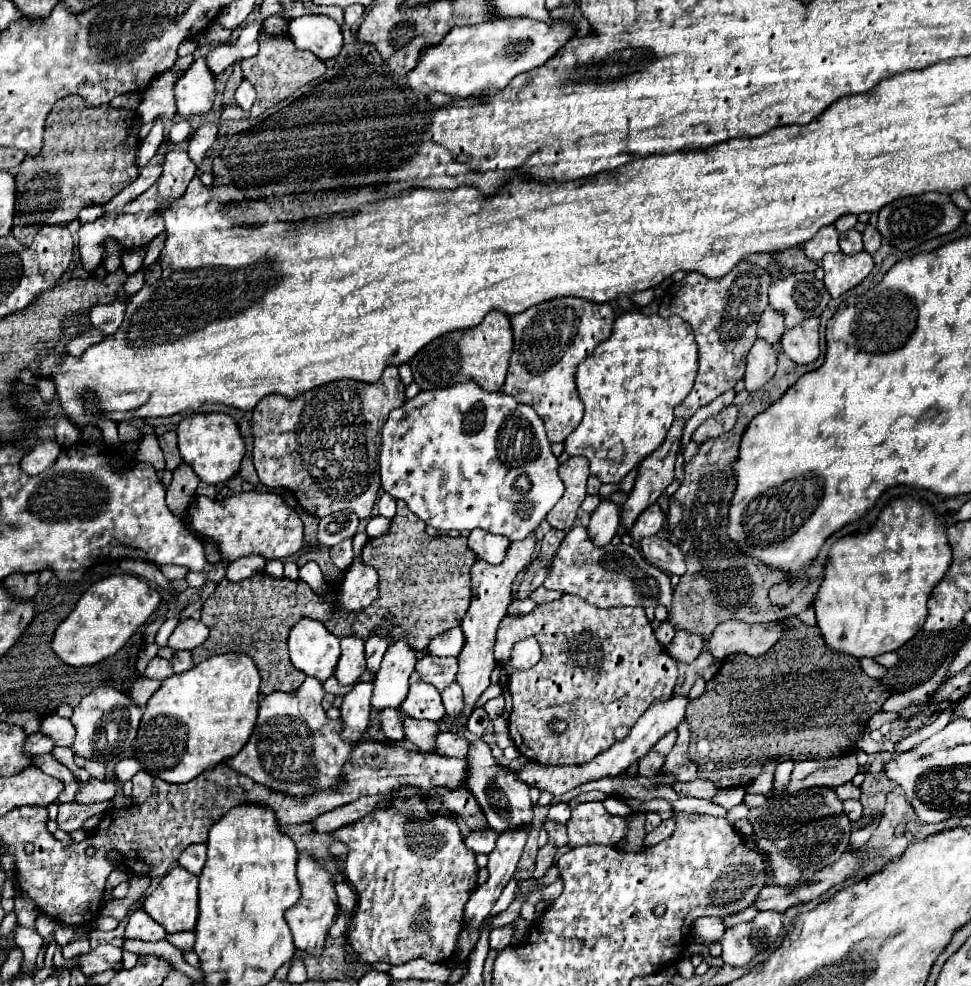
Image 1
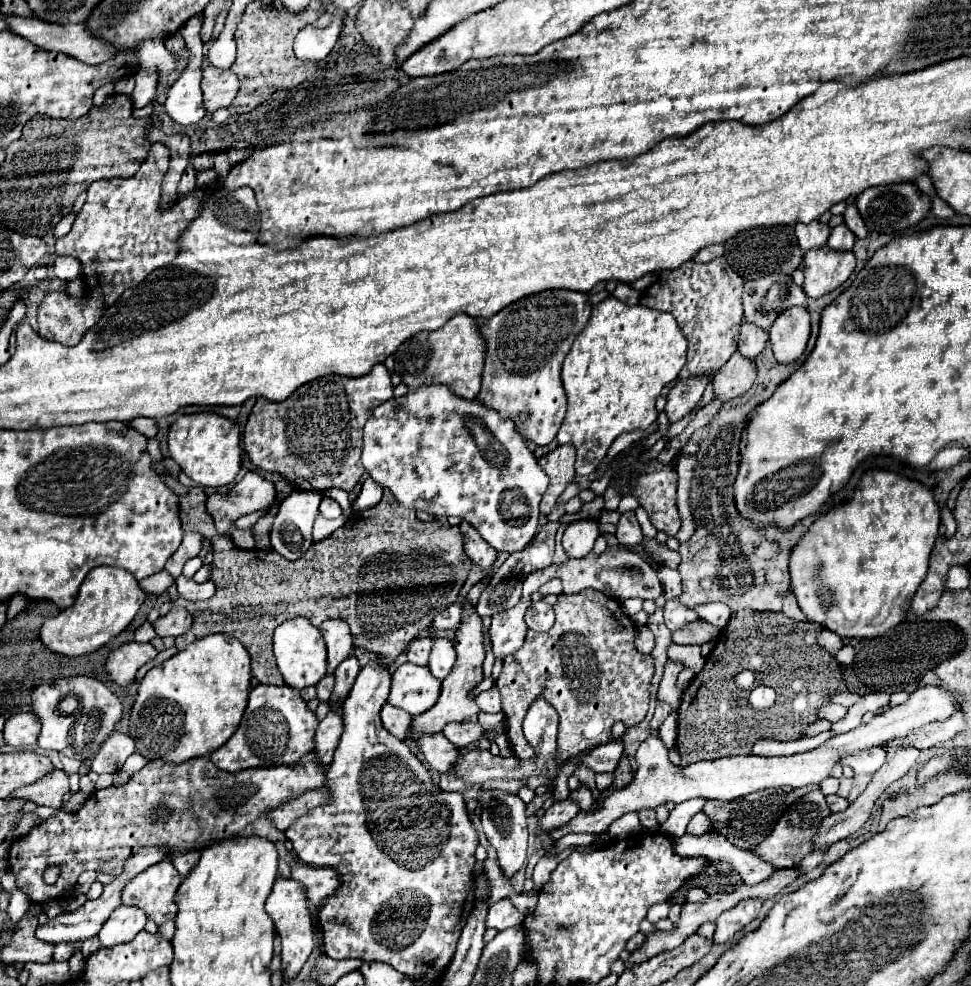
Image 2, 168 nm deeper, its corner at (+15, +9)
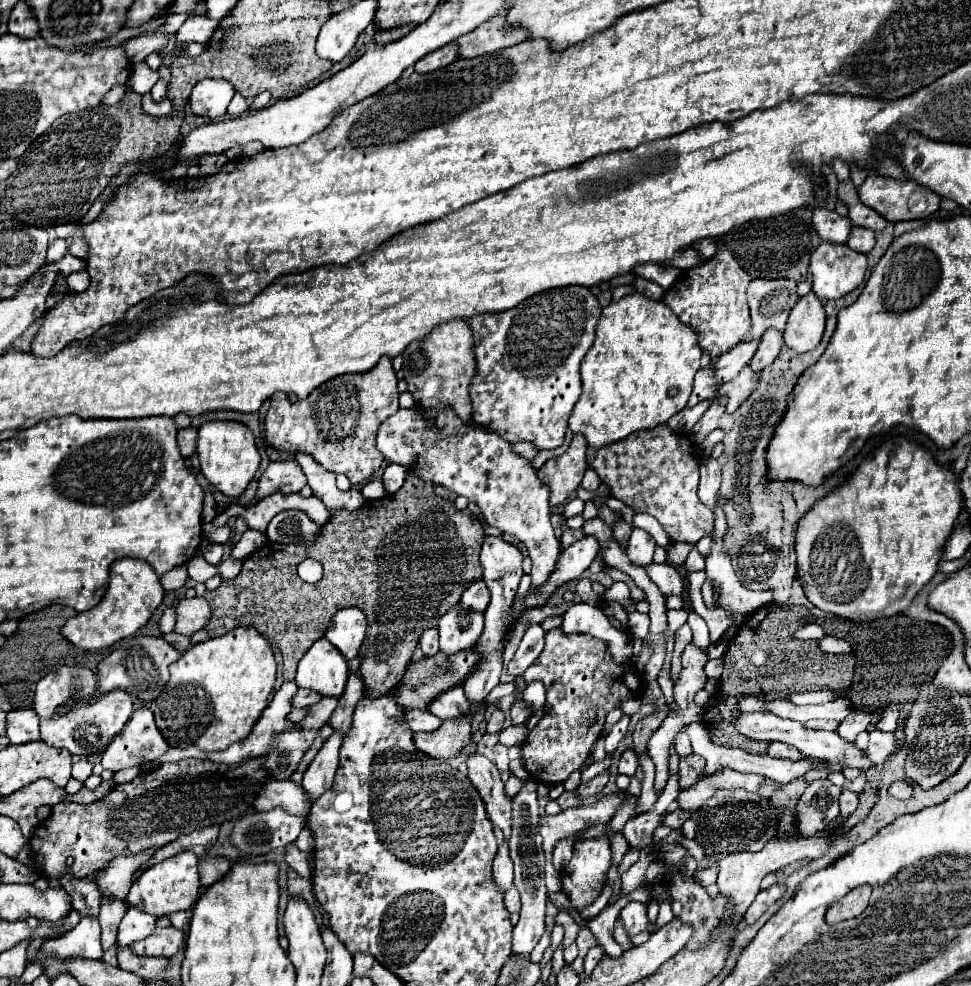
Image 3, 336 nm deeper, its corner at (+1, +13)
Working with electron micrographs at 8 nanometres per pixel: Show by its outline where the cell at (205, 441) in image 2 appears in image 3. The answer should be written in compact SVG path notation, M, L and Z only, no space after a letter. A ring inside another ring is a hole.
M207 422L199 428L197 440L197 456L201 462L203 476L225 496L239 498L249 482L253 480L261 456L255 446L255 438L245 424L239 422Z

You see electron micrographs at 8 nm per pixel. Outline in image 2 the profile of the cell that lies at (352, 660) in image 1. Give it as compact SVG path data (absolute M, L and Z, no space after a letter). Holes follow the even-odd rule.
M325 620L319 626L319 630L321 630L321 634L325 638L325 644L327 644L329 672L333 672L353 652L351 632L349 632L349 626L345 622L341 622L341 620Z

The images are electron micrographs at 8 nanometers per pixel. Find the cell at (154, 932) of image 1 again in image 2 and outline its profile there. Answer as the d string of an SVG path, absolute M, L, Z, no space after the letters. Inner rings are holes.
M119 906L101 926L101 932L97 934L101 940L101 946L115 946L115 944L123 944L135 938L137 932L143 930L147 922L145 912L141 912L135 906Z

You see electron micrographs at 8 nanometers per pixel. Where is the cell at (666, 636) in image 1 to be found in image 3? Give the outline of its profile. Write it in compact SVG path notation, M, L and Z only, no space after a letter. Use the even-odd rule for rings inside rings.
M649 564L645 570L665 596L683 594L687 590L687 582L677 568L671 568L667 564Z

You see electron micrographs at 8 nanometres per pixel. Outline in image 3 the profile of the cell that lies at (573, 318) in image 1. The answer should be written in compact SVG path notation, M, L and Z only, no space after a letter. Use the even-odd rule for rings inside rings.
M585 286L553 288L527 298L511 310L469 318L467 324L473 330L473 354L477 360L477 370L469 386L473 422L493 428L511 444L531 442L535 450L559 448L567 430L567 418L581 396L579 364L593 344L599 318L601 306Z

